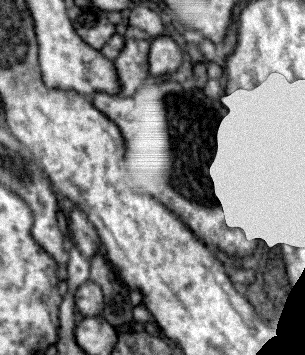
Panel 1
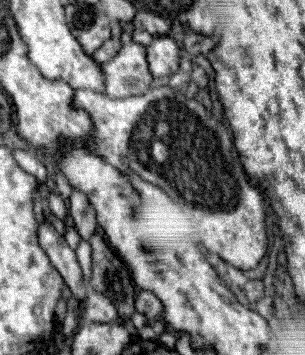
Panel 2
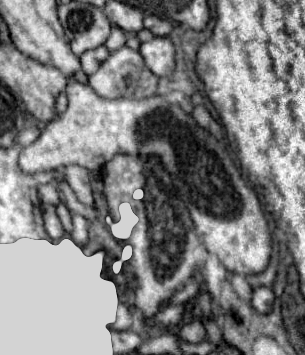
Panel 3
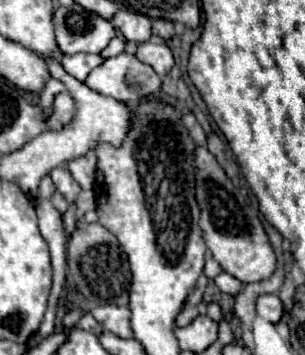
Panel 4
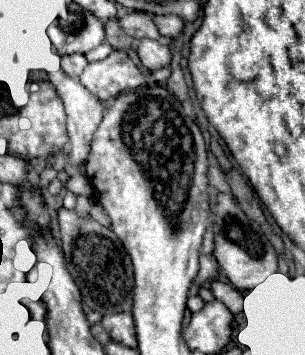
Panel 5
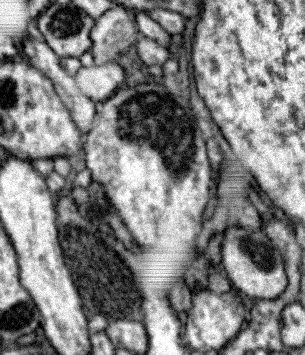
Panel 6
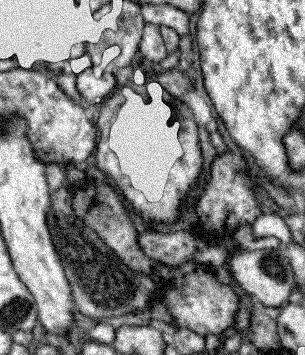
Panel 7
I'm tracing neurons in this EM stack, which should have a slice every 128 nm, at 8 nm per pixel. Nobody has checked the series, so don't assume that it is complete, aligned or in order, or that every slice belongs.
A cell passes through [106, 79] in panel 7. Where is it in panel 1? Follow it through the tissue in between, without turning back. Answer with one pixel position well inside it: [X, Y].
[132, 66]

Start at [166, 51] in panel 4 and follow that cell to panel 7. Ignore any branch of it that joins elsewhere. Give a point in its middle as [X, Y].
[152, 46]

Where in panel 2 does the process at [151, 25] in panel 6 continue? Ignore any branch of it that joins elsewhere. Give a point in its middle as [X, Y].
[119, 8]

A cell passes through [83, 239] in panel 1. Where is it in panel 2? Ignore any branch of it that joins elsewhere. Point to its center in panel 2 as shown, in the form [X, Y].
[82, 213]

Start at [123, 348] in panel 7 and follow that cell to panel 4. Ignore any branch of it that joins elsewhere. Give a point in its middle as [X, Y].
[115, 319]

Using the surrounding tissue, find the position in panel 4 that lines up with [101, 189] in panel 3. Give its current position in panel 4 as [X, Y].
[103, 190]

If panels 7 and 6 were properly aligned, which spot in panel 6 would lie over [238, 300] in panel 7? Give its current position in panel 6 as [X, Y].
[240, 302]

